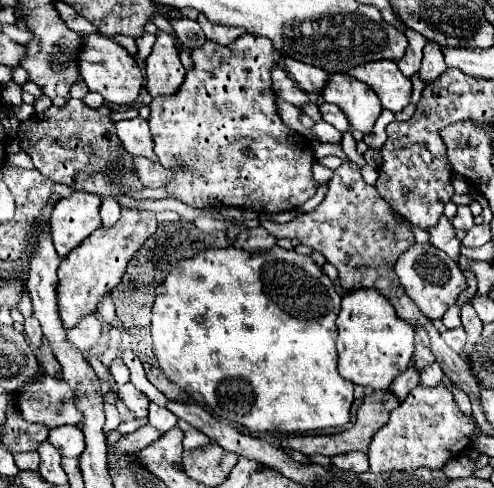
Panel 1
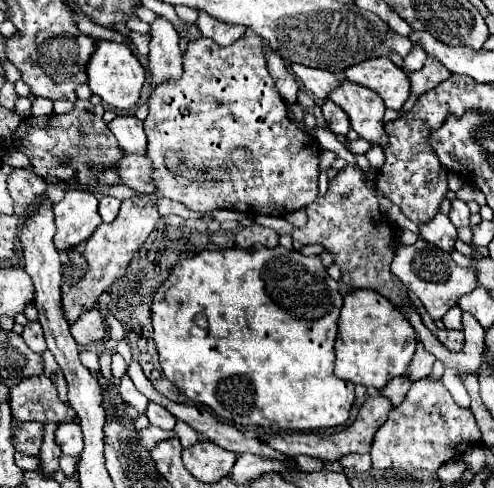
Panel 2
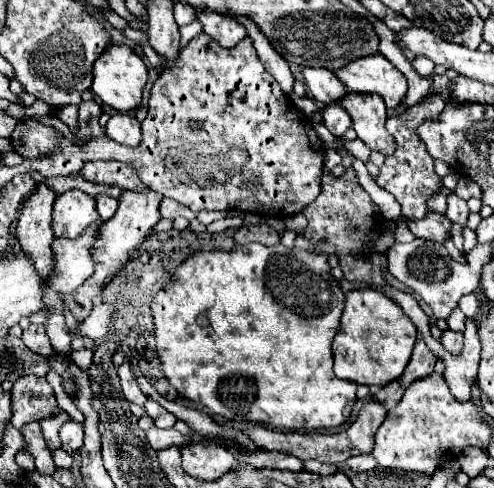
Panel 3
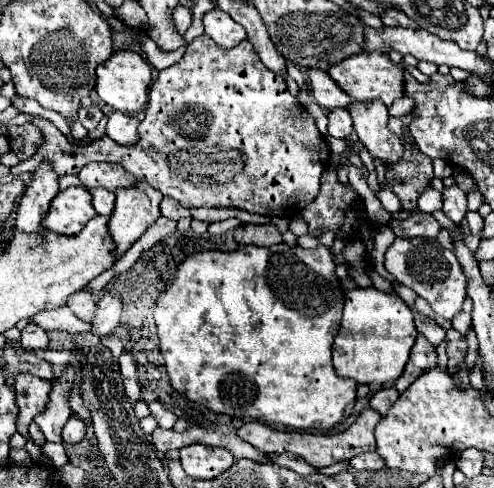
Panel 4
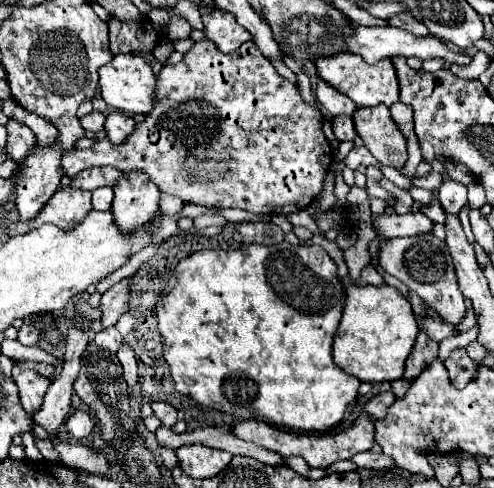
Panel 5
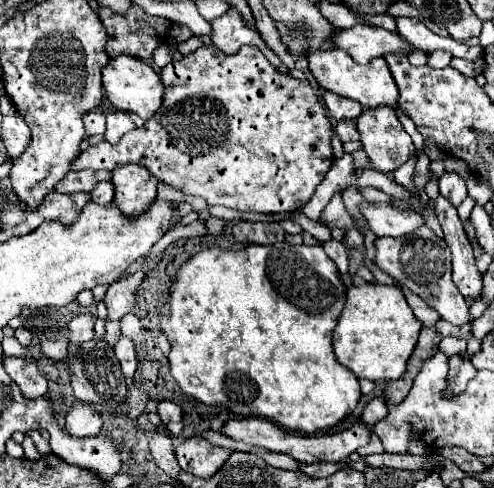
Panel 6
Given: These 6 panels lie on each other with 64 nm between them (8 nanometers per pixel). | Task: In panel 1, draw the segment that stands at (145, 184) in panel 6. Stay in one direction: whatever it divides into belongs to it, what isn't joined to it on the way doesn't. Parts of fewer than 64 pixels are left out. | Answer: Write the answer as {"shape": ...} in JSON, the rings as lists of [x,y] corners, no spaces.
{"shape":[[[122,210],[120,220],[110,228],[98,228],[80,246],[76,246],[58,268],[58,312],[66,330],[76,326],[84,316],[96,312],[100,298],[120,284],[126,264],[134,252],[156,232],[156,216],[152,212]]]}

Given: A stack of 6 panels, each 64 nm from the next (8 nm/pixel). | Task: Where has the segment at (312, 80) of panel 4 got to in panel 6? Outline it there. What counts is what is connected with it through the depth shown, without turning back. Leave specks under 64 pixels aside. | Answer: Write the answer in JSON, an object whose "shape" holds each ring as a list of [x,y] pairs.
{"shape":[[[324,90],[322,98],[324,98],[324,106],[328,108],[328,114],[334,120],[340,120],[340,118],[356,118],[364,110],[354,100],[348,100],[344,96],[336,96],[334,92],[328,92],[328,90]]]}

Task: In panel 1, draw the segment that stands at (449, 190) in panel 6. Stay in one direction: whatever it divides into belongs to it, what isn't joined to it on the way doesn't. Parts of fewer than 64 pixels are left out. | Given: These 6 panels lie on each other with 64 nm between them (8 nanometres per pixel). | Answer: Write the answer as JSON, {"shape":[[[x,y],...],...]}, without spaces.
{"shape":[[[458,206],[458,214],[452,220],[452,226],[456,230],[464,230],[464,232],[468,232],[474,226],[474,216],[472,216],[472,212],[470,212],[468,206]]]}

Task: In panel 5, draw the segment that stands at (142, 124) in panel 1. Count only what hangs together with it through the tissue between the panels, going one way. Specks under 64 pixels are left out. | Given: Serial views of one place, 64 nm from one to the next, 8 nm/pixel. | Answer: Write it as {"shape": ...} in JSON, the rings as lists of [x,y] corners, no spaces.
{"shape":[[[110,112],[106,116],[104,128],[106,128],[106,136],[112,140],[112,144],[124,144],[136,128],[136,120],[134,120],[134,116],[128,116],[124,112]]]}

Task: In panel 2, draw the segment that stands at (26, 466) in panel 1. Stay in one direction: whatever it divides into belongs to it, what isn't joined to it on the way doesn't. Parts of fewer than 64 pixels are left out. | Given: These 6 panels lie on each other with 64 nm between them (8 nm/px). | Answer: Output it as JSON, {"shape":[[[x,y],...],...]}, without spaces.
{"shape":[[[16,452],[16,466],[20,470],[36,470],[38,468],[38,458],[36,456],[28,456],[28,454],[22,454],[22,452]]]}

